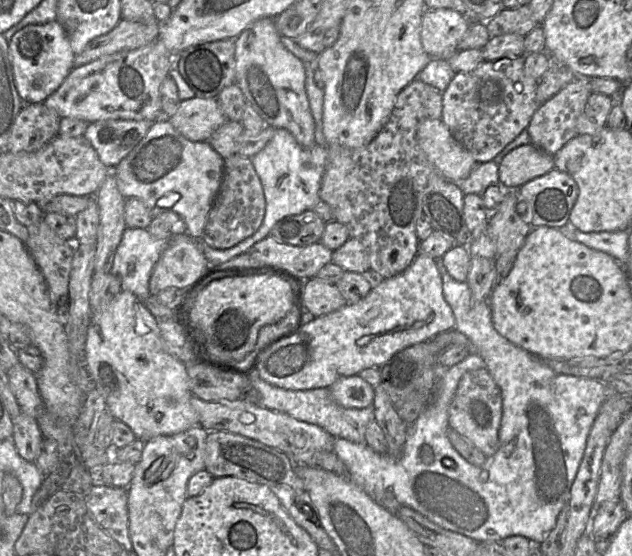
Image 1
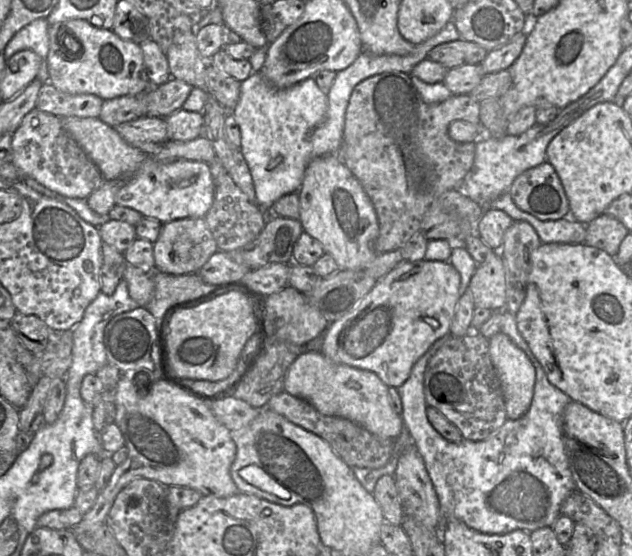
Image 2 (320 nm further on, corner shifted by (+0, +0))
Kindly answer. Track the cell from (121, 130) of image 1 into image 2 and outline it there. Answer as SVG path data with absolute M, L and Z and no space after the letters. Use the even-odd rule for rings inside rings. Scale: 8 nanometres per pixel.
M169 79L160 86L148 89L148 111L149 117L167 117L182 108L192 86L188 83Z

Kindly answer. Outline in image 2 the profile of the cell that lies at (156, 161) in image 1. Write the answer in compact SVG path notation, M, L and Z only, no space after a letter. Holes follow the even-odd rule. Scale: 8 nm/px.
M59 118L64 130L81 146L106 181L126 179L126 184L115 196L117 205L135 209L162 224L184 218L203 218L211 208L216 186L207 163L194 160L160 162L127 143L114 127L99 118Z

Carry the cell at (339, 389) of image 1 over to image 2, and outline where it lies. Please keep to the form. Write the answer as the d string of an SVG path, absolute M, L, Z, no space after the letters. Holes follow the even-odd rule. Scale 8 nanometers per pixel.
M303 351L290 365L285 376L285 392L309 402L326 416L351 420L375 436L396 439L407 431L403 419L389 403L389 387L372 371L337 363L321 351Z

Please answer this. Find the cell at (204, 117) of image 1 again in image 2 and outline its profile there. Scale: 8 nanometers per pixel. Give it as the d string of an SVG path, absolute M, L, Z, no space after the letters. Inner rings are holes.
M140 117L114 126L130 145L148 155L155 155L169 141L167 123L163 117Z

